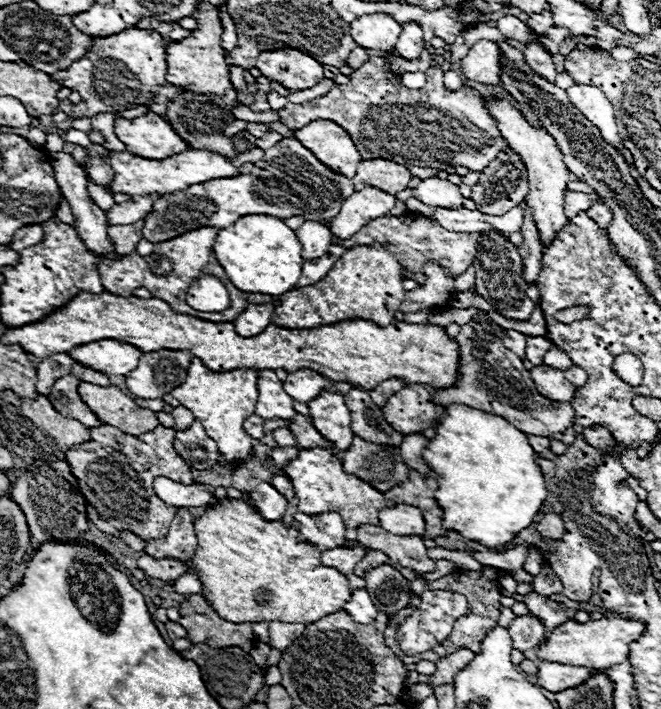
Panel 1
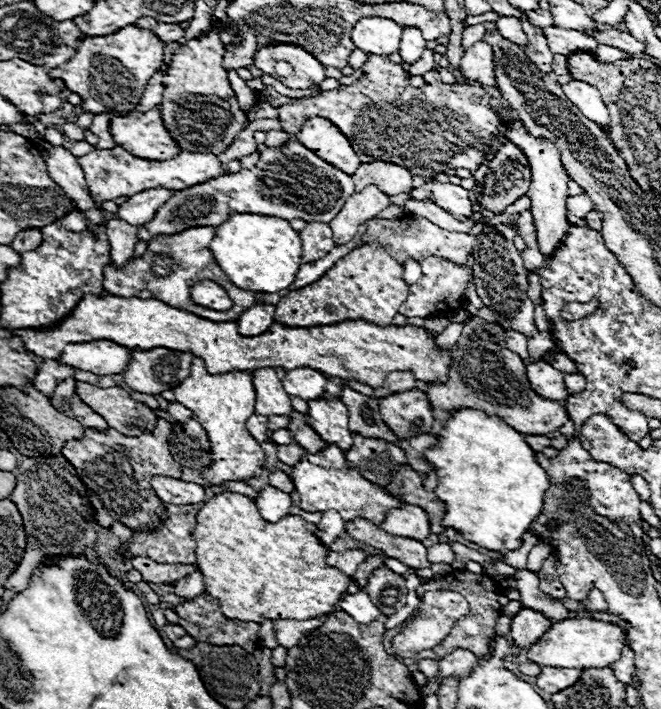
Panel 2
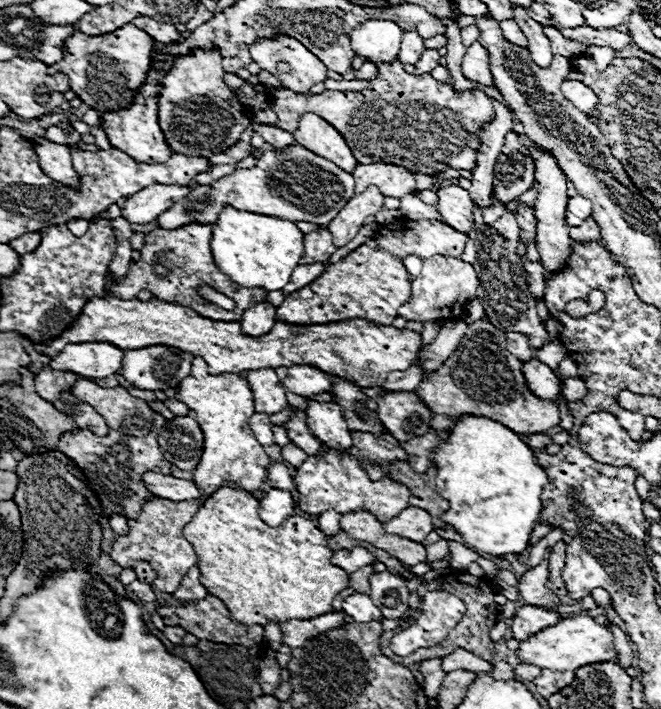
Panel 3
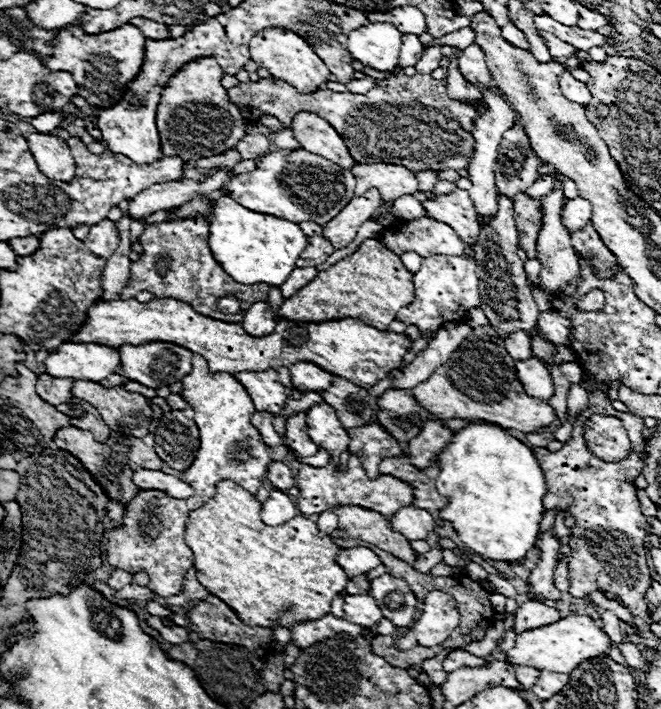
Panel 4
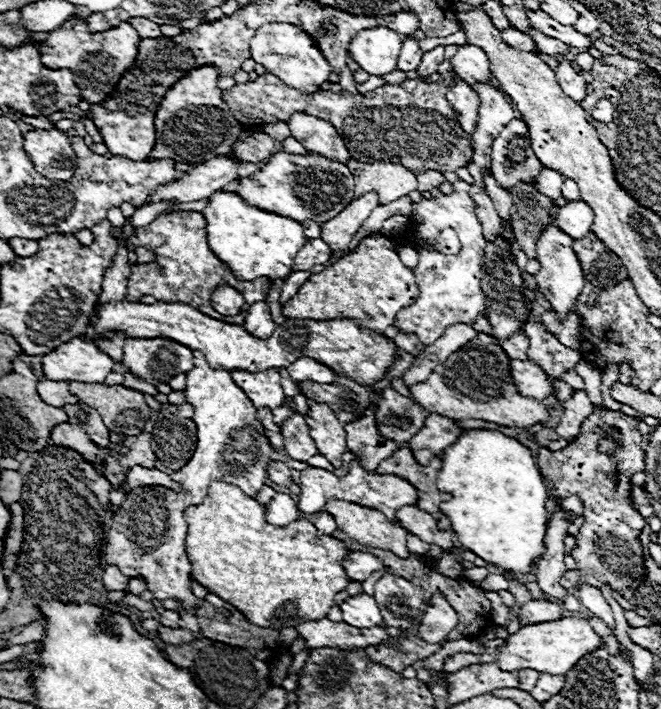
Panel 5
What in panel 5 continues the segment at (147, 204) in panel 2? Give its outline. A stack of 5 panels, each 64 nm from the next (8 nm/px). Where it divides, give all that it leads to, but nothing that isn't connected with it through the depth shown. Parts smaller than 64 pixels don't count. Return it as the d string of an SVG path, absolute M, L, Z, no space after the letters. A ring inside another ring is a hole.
M228 156L212 158L192 170L188 170L180 180L170 182L170 186L158 186L146 204L154 202L194 202L208 198L210 194L222 190L228 182L236 180L238 162L232 162Z

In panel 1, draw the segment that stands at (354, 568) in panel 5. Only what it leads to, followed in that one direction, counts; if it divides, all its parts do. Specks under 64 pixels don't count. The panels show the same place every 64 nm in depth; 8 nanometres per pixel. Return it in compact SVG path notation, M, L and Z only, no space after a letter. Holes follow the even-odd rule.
M336 548L336 550L328 550L328 552L322 552L322 558L320 562L324 566L332 566L336 568L338 572L342 574L352 574L356 564L366 556L366 550L364 548Z

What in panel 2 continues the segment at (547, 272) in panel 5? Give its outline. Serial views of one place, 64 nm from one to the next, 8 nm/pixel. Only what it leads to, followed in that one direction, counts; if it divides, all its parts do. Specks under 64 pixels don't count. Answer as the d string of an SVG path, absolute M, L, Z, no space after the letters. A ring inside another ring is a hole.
M512 120L506 122L508 130L506 130L506 138L510 142L514 142L522 152L526 152L526 158L530 162L530 170L532 170L532 186L530 186L530 194L526 194L532 202L530 212L534 216L534 224L536 224L536 238L538 238L538 246L540 252L548 258L554 248L564 240L570 222L566 220L566 182L570 180L570 176L566 174L562 162L560 162L560 152L558 148L544 138L534 138L524 126L516 128L516 124Z

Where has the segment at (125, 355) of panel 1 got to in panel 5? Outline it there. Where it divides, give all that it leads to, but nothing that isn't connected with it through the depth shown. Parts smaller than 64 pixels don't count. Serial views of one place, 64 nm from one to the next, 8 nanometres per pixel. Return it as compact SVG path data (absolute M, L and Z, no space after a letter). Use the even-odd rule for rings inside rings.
M82 338L64 342L56 350L44 354L42 370L46 378L102 382L114 368L114 360L104 354L96 344Z

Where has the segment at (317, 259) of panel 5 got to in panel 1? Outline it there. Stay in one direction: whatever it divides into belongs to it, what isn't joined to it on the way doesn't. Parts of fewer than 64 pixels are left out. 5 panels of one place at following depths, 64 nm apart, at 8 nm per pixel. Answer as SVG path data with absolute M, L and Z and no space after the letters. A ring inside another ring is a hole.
M304 222L298 230L298 240L302 242L302 258L304 260L314 260L326 254L330 246L330 230L322 222Z

